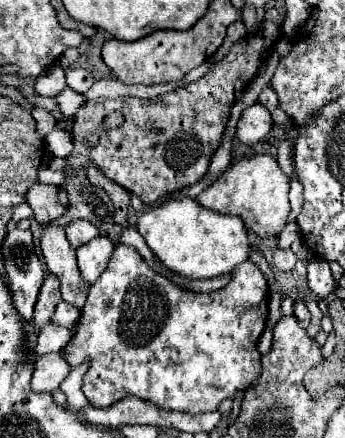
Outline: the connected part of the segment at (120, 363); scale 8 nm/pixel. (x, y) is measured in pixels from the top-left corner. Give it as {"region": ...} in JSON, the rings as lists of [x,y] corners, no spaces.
{"region":[[[117,244],[115,246],[115,252],[109,260],[109,266],[107,270],[99,276],[99,280],[89,288],[89,294],[87,294],[87,302],[81,310],[81,318],[79,318],[79,326],[77,326],[77,332],[73,334],[71,342],[67,344],[67,348],[63,350],[63,358],[69,362],[69,364],[81,364],[81,362],[89,362],[89,370],[85,372],[85,378],[83,378],[83,394],[87,396],[89,404],[95,406],[95,408],[109,408],[113,406],[115,402],[119,402],[123,396],[137,396],[145,402],[151,402],[163,410],[173,410],[173,412],[185,412],[185,414],[203,414],[203,412],[213,412],[219,408],[219,404],[225,400],[225,398],[235,398],[237,392],[245,392],[249,386],[255,384],[259,372],[261,372],[261,354],[257,350],[257,342],[265,330],[265,322],[267,322],[267,304],[269,304],[269,290],[267,290],[267,278],[263,276],[263,272],[259,270],[257,264],[253,262],[243,262],[239,264],[233,272],[231,272],[231,282],[221,288],[221,290],[215,290],[211,294],[197,294],[197,292],[189,292],[189,290],[183,290],[179,286],[175,286],[169,278],[161,276],[159,272],[155,272],[145,260],[143,256],[133,248],[133,246],[125,246],[125,244]]]}

